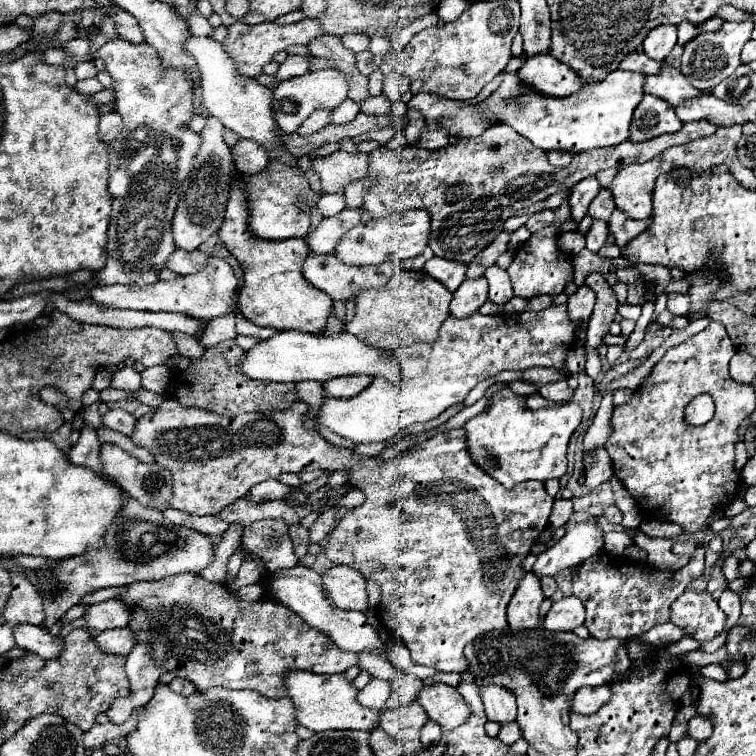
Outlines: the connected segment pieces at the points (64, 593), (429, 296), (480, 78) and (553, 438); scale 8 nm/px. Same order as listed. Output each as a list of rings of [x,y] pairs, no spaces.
[[[125,495],[121,513],[105,531],[105,543],[99,549],[87,549],[79,557],[57,559],[55,565],[37,567],[37,579],[41,583],[41,595],[45,605],[45,629],[51,629],[73,605],[85,595],[113,585],[129,585],[137,581],[157,581],[183,571],[199,573],[205,569],[213,555],[213,539],[189,529],[171,525],[161,511],[145,509],[137,499]]]
[[[399,271],[385,289],[369,289],[355,303],[355,319],[345,325],[357,337],[381,345],[383,349],[401,349],[413,343],[433,343],[439,337],[441,323],[449,317],[453,293],[425,271]]]
[[[475,1],[457,21],[443,27],[435,25],[417,33],[411,43],[397,55],[395,71],[411,79],[411,93],[433,93],[447,99],[473,99],[497,73],[505,69],[511,59],[511,41],[519,31],[517,1]]]
[[[501,389],[491,397],[489,407],[481,415],[465,423],[465,431],[469,453],[475,463],[503,487],[513,489],[529,479],[561,479],[567,473],[567,445],[579,423],[581,407],[575,401],[531,411],[525,407],[525,397],[515,395],[509,389]]]

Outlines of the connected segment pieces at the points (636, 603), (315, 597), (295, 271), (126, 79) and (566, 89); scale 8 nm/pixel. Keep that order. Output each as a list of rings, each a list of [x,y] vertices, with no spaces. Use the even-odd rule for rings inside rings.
[[[697,547],[695,553],[691,555],[689,565],[685,565],[679,571],[659,571],[651,565],[625,565],[617,559],[601,559],[599,555],[593,555],[589,561],[583,561],[579,565],[579,573],[573,575],[573,595],[579,597],[587,609],[587,619],[585,619],[585,627],[589,629],[589,633],[595,639],[609,639],[609,637],[617,637],[617,639],[627,639],[627,637],[639,637],[641,633],[647,633],[653,625],[659,623],[667,623],[669,621],[669,607],[671,603],[687,589],[687,585],[699,577],[703,573],[705,561],[703,561],[705,549]]]
[[[297,565],[297,567],[285,569],[281,573],[271,573],[269,589],[273,589],[273,597],[277,597],[277,601],[281,605],[289,607],[293,613],[297,613],[313,629],[319,629],[321,633],[325,633],[339,649],[351,651],[351,653],[361,653],[361,651],[379,653],[385,659],[391,657],[391,651],[389,651],[387,643],[381,641],[379,631],[367,623],[365,613],[333,609],[329,605],[329,597],[325,597],[325,589],[321,585],[321,575],[315,569]]]
[[[233,173],[233,185],[229,185],[229,199],[225,207],[225,221],[217,235],[229,249],[229,253],[241,263],[245,273],[245,283],[239,291],[239,311],[255,325],[283,329],[303,329],[309,333],[321,333],[325,329],[327,317],[331,315],[333,301],[329,295],[321,293],[309,285],[301,273],[301,265],[309,255],[309,245],[305,239],[261,239],[249,231],[249,205],[245,195],[243,173]]]
[[[123,39],[107,41],[93,53],[93,59],[101,59],[107,65],[109,75],[115,81],[117,113],[123,119],[121,133],[109,143],[109,193],[113,197],[113,213],[109,223],[107,243],[107,267],[95,275],[97,285],[151,285],[159,281],[159,271],[165,267],[169,255],[177,249],[171,235],[171,219],[175,215],[179,187],[191,175],[193,159],[201,145],[201,135],[193,133],[187,125],[193,119],[193,89],[189,81],[175,69],[161,69],[157,51],[147,45],[133,45]]]
[[[549,53],[529,57],[523,61],[517,77],[523,85],[545,97],[569,97],[577,93],[581,85],[577,85],[577,77],[573,77],[573,73],[569,73],[569,69],[559,63],[561,61],[553,61]]]

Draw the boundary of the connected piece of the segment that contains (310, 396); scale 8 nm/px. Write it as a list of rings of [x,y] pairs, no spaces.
[[[303,381],[303,383],[297,385],[297,393],[299,393],[301,401],[311,405],[313,413],[319,413],[319,407],[325,403],[325,393],[323,393],[323,385],[321,383]]]

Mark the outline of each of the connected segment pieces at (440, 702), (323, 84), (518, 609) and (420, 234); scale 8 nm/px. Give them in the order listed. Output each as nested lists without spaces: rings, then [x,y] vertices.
[[[427,685],[417,697],[417,703],[429,713],[429,717],[441,725],[443,733],[453,731],[469,719],[469,705],[455,687],[449,685]]]
[[[321,69],[321,71],[311,71],[301,77],[293,77],[289,81],[283,81],[277,85],[273,91],[275,99],[275,109],[277,109],[277,123],[283,133],[295,133],[297,127],[317,109],[335,109],[347,99],[349,83],[345,79],[345,73],[339,69]]]
[[[531,571],[521,579],[521,585],[517,587],[515,595],[511,597],[511,603],[507,607],[507,621],[511,629],[523,629],[523,627],[541,627],[541,613],[539,607],[543,603],[545,595],[541,591],[537,575]]]
[[[425,211],[397,213],[381,221],[371,219],[345,233],[335,247],[335,257],[341,259],[345,265],[353,265],[353,267],[381,265],[385,261],[405,261],[423,253],[427,241],[429,241],[429,213]]]

